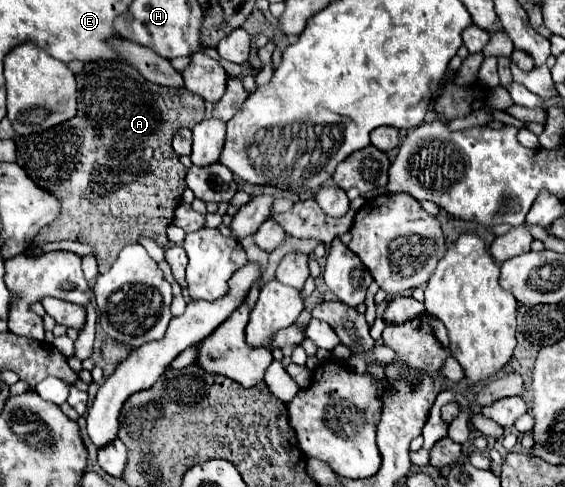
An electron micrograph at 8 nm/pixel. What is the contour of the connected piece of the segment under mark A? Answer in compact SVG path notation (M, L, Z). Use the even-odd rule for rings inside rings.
M88 61L84 63L82 73L76 75L76 81L78 113L72 119L44 133L20 135L16 139L16 163L40 189L54 195L62 205L60 215L36 235L26 255L42 255L42 245L46 243L64 239L82 241L96 247L98 269L108 271L118 257L118 251L128 243L136 243L140 235L156 239L160 247L170 245L166 229L174 221L174 209L182 201L182 191L186 187L186 167L172 149L172 137L180 127L192 129L200 123L206 109L200 95L192 95L184 87L158 87L146 81L134 67L120 61Z

